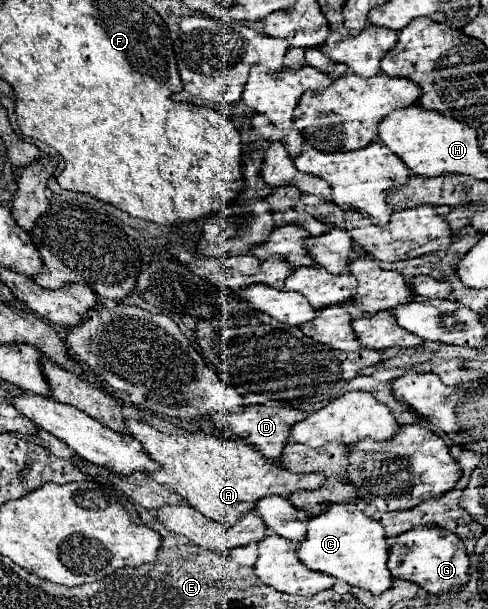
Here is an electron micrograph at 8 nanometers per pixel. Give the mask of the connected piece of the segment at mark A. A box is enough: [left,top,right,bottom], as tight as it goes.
[128,419,326,525]

